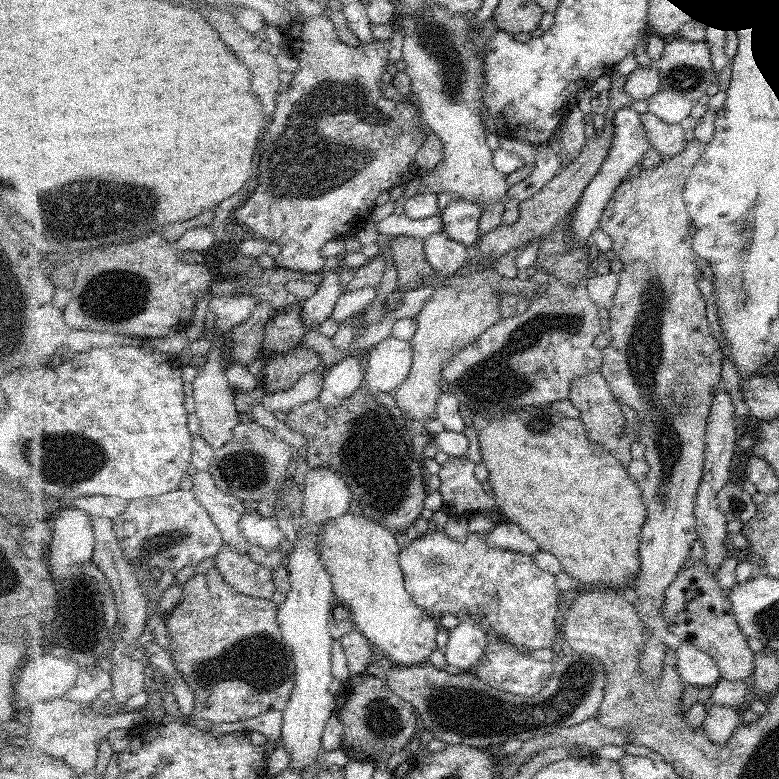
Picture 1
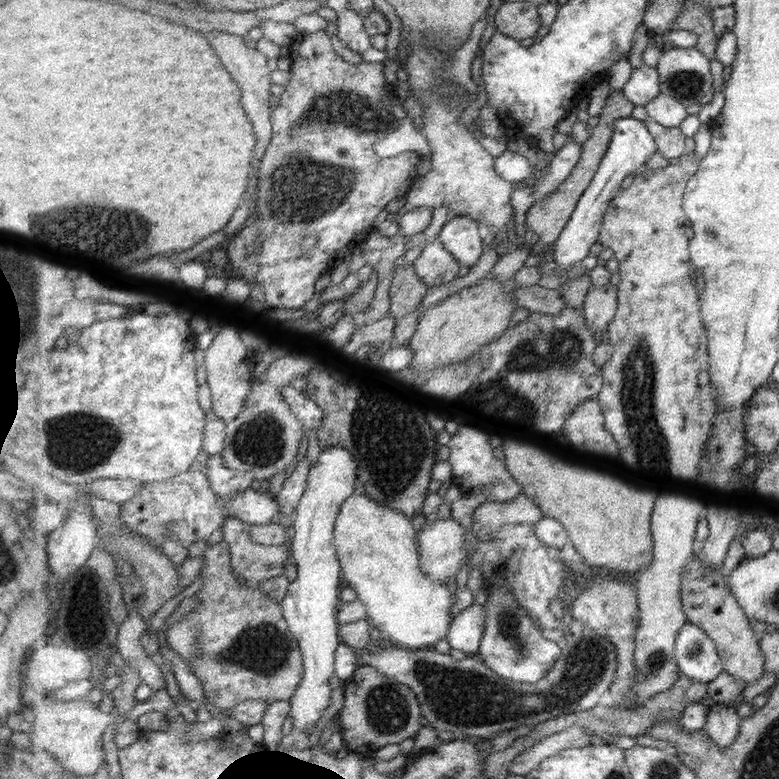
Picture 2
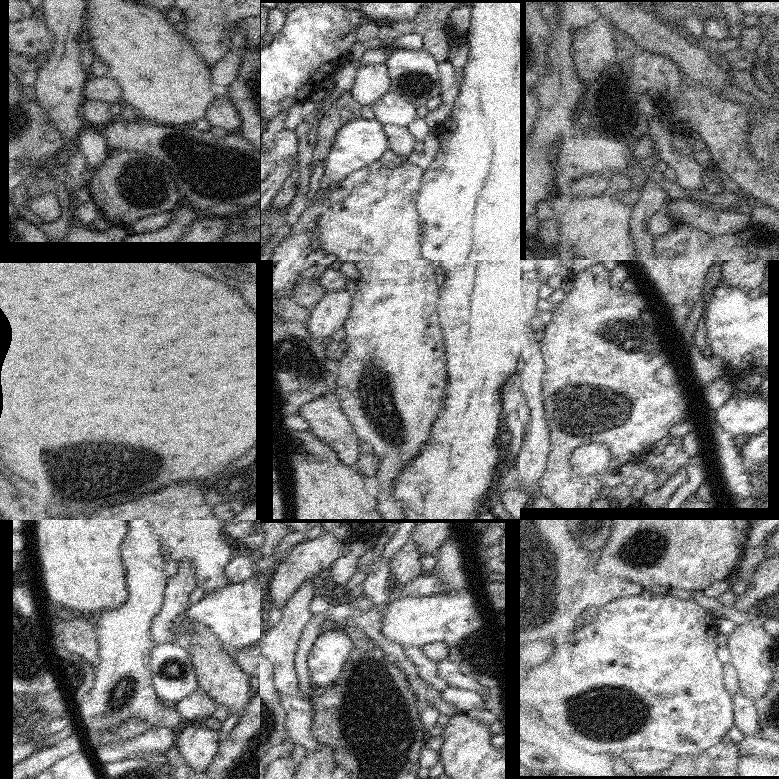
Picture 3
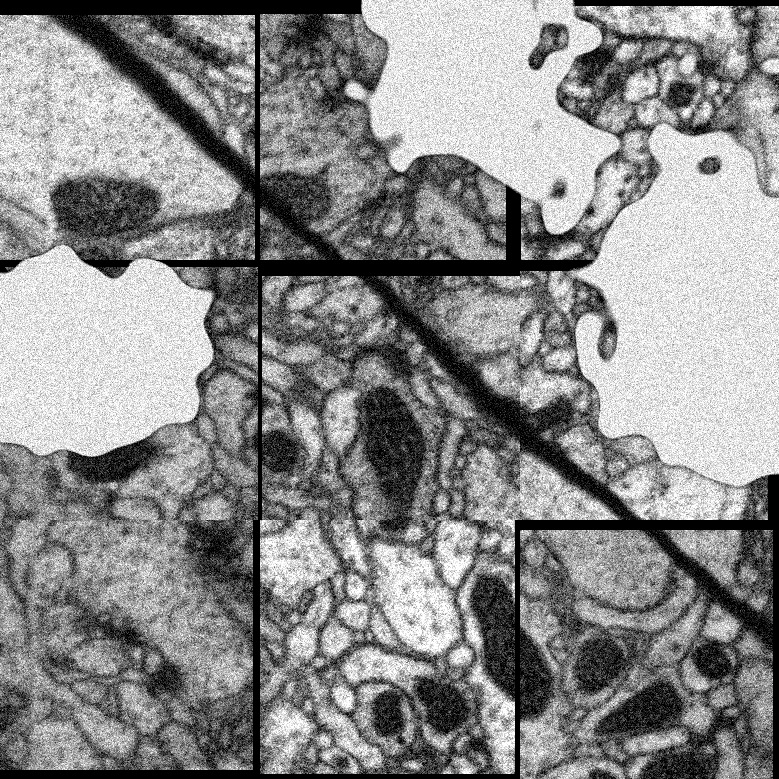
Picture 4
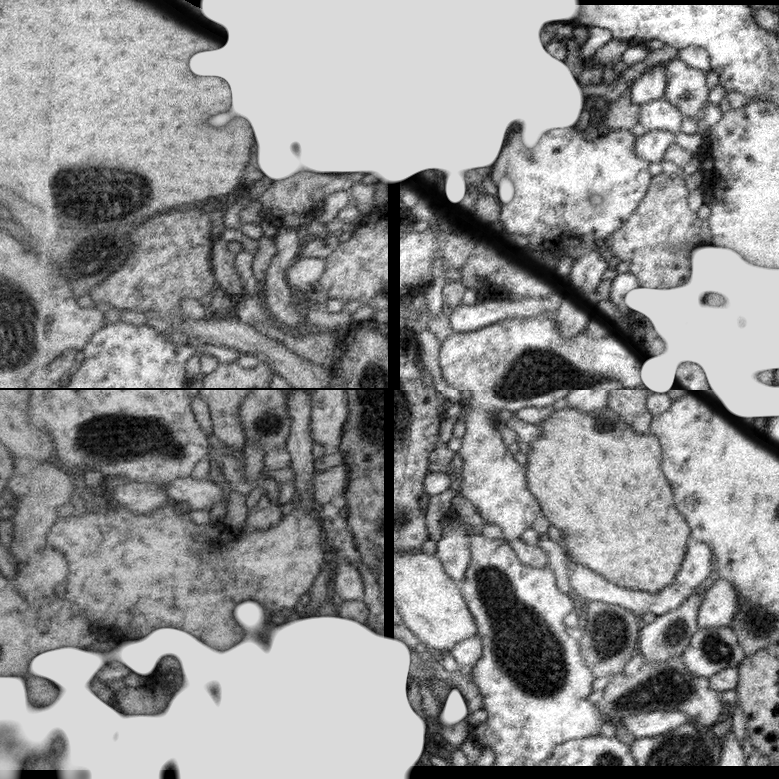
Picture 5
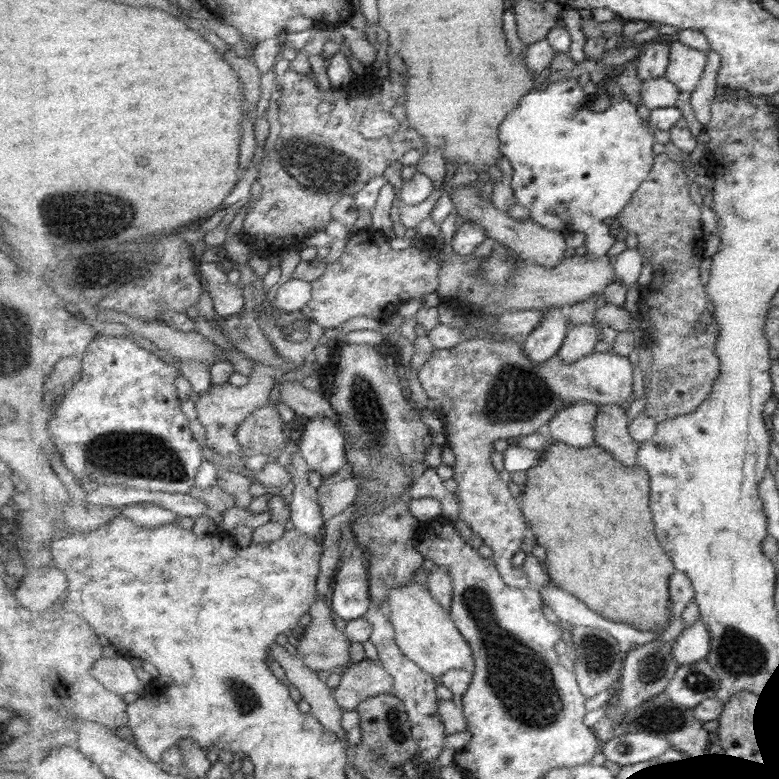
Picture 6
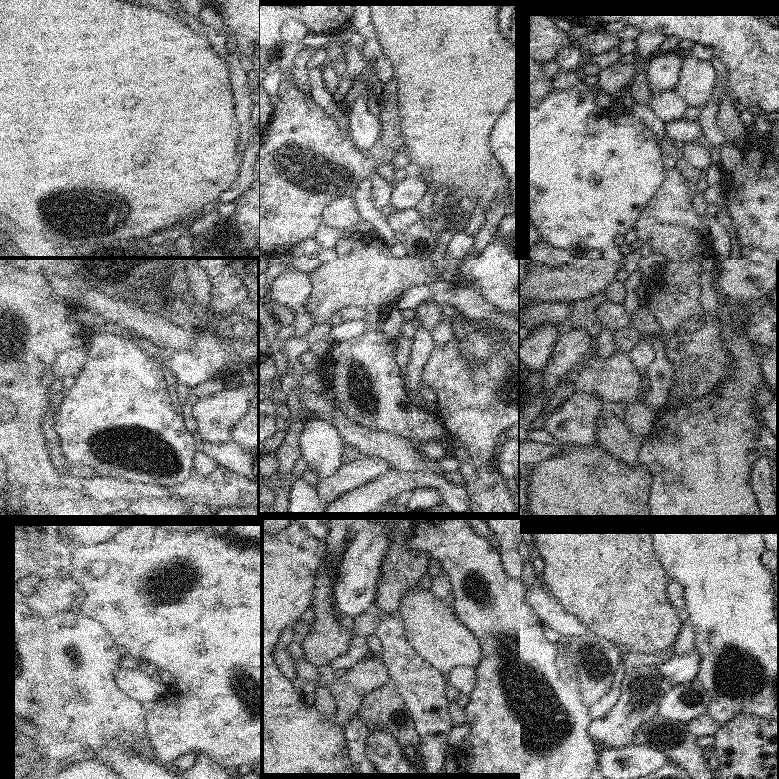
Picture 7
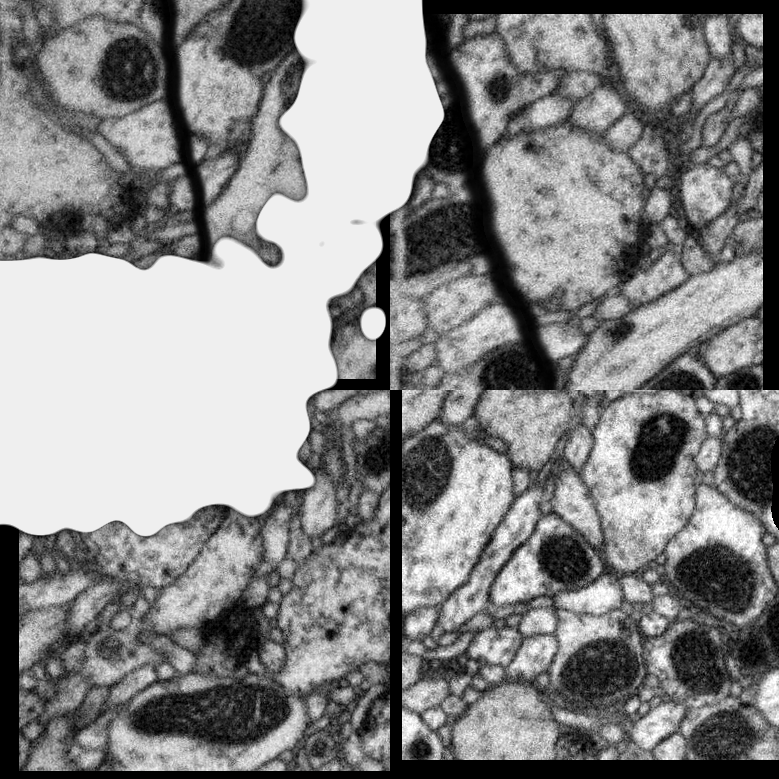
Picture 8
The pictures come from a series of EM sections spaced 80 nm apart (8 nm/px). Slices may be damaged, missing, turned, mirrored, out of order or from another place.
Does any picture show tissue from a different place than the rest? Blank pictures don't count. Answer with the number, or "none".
8

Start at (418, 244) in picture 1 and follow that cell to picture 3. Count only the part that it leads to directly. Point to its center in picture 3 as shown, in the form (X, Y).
(433, 530)

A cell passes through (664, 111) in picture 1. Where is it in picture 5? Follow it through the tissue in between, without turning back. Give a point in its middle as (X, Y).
(662, 115)

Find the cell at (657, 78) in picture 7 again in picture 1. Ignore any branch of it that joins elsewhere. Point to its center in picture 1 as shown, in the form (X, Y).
(644, 83)

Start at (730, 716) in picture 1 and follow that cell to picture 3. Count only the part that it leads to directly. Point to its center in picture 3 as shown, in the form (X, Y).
(199, 745)

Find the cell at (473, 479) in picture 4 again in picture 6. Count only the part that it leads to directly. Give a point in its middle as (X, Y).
(489, 390)

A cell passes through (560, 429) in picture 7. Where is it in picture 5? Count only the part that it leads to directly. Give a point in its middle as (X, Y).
(593, 396)

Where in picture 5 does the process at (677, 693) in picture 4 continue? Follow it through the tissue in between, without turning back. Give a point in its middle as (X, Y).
(646, 685)

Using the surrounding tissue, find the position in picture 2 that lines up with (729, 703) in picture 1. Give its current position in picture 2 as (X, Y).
(732, 694)

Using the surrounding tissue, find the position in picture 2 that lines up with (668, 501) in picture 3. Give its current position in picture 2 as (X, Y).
(385, 285)

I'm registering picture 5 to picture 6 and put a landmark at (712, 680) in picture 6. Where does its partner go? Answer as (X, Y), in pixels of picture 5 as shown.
(728, 650)

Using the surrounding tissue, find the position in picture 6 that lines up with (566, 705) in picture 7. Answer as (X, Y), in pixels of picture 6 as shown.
(568, 691)

